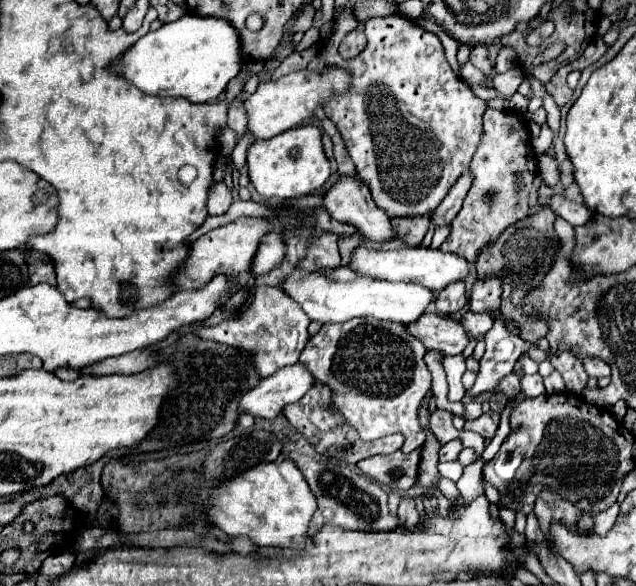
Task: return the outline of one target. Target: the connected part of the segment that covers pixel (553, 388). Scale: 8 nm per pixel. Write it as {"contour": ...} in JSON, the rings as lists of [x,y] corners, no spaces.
{"contour":[[[554,371],[550,377],[545,378],[544,384],[548,394],[556,394],[566,390],[564,380],[557,371]]]}

